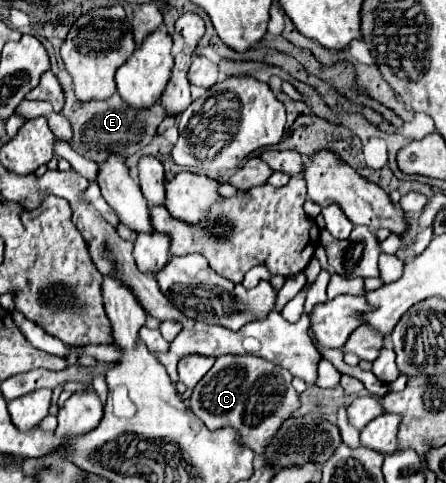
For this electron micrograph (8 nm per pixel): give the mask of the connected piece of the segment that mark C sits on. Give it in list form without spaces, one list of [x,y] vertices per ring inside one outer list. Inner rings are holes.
[[[218,356],[216,364],[206,372],[206,376],[194,386],[190,396],[190,410],[210,428],[218,430],[224,426],[234,428],[240,434],[240,442],[248,448],[252,448],[256,454],[264,450],[264,444],[278,432],[282,420],[290,418],[300,406],[298,394],[292,388],[292,374],[264,358],[256,356]]]

